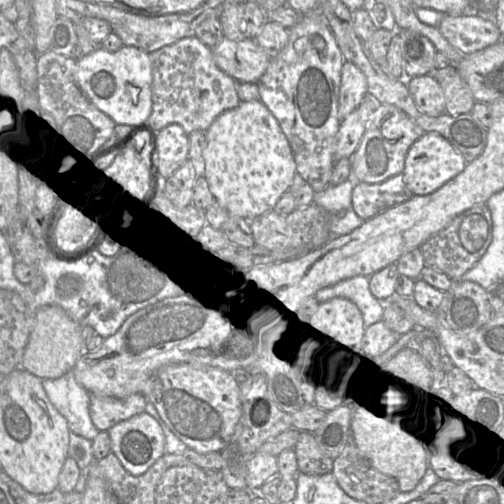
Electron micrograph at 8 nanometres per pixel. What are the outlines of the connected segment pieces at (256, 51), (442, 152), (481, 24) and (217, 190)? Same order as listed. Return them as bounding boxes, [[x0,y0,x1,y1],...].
[[210,37,271,83],[403,132,466,195],[439,13,501,54],[199,99,297,221]]

